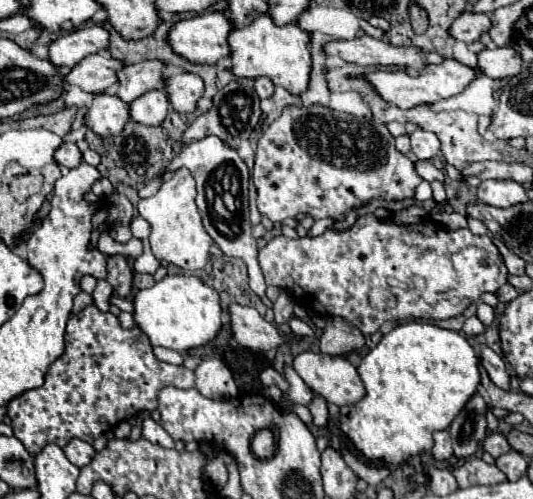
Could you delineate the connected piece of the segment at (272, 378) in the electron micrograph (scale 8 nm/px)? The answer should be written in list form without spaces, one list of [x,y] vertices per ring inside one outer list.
[[[267,366],[267,368],[263,368],[263,370],[259,372],[259,382],[261,382],[263,388],[267,388],[267,386],[277,386],[283,394],[289,390],[289,382],[287,382],[287,380],[283,378],[283,374],[277,372],[273,366]]]

